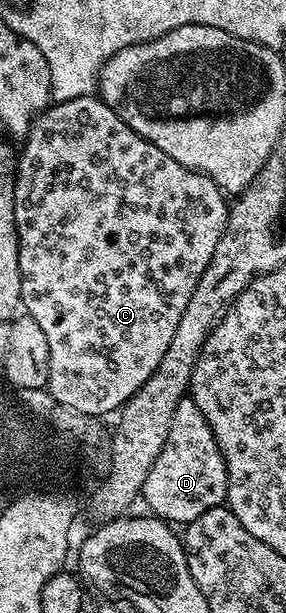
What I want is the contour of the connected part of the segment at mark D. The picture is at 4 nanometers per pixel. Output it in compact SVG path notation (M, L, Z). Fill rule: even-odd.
M186 396L179 408L175 408L171 432L167 432L167 440L155 464L151 464L151 472L147 472L140 497L143 502L145 498L156 517L170 524L188 524L203 512L222 505L226 492L227 468L215 432L211 432L211 424L192 398Z

